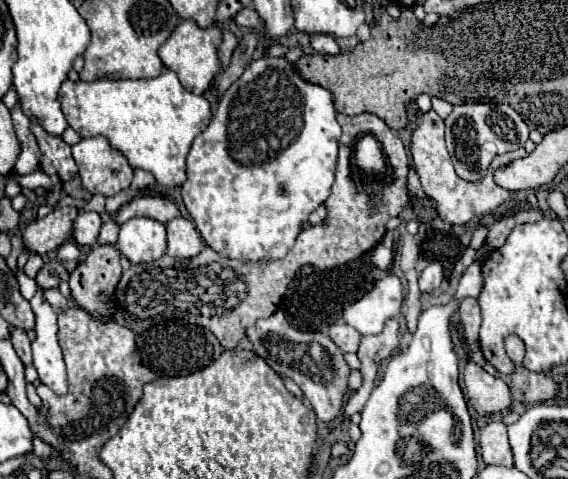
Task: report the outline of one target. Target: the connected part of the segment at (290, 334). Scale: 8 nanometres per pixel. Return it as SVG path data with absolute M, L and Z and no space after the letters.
M275 311L269 319L259 319L247 329L247 337L253 343L253 351L261 355L281 375L289 375L305 393L305 399L313 405L317 419L323 423L337 421L343 415L347 399L347 381L351 367L345 363L343 351L323 333L299 331L285 321L283 311Z

